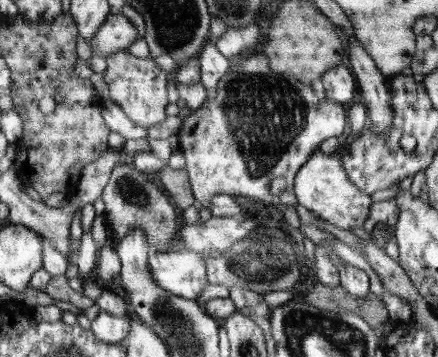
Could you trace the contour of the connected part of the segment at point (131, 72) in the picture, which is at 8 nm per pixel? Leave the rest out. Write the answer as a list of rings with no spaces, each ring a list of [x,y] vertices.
[[[128,50],[107,57],[107,67],[103,72],[110,100],[116,103],[130,120],[146,130],[166,121],[164,108],[168,104],[168,75],[154,62],[154,58],[142,60]]]

